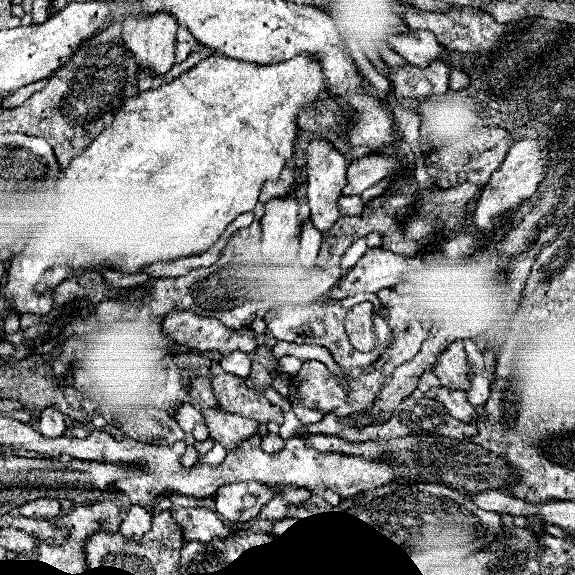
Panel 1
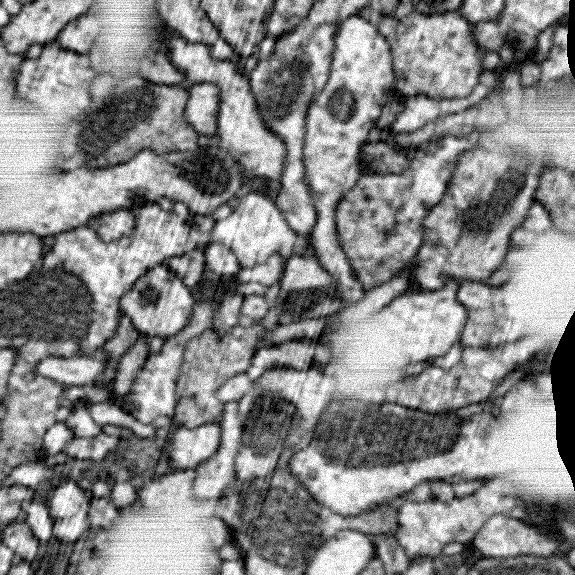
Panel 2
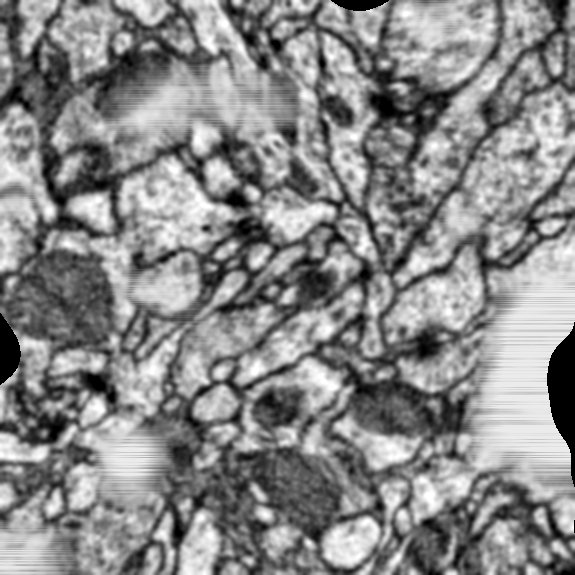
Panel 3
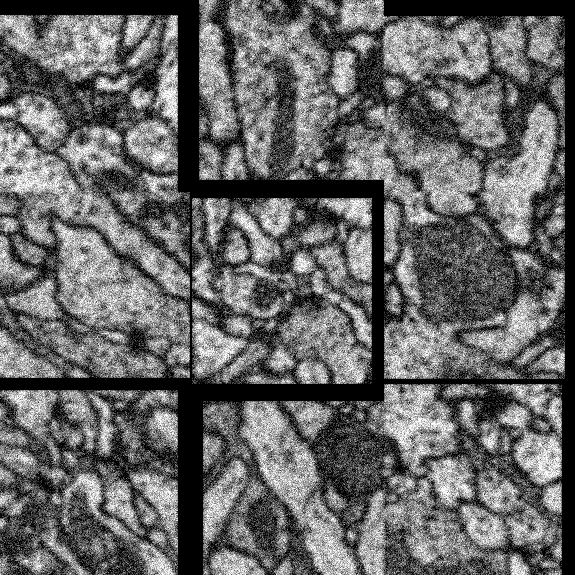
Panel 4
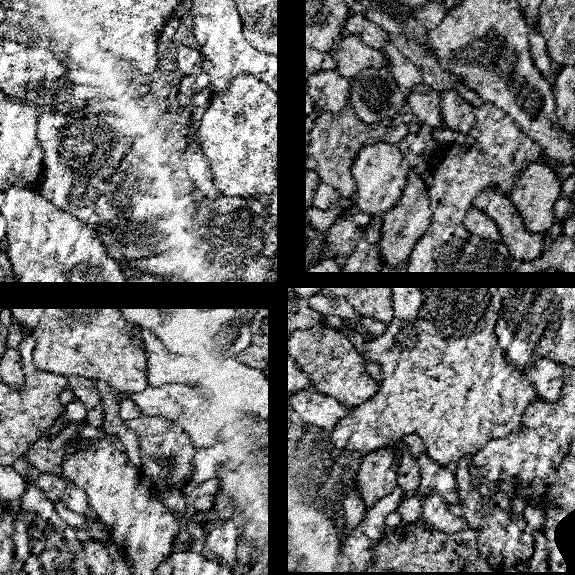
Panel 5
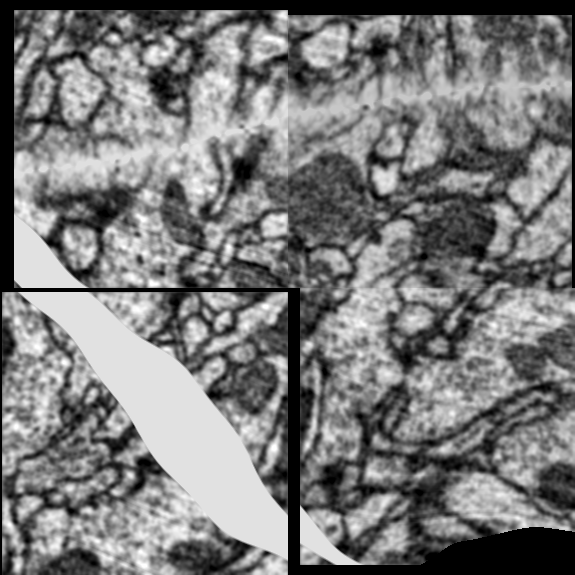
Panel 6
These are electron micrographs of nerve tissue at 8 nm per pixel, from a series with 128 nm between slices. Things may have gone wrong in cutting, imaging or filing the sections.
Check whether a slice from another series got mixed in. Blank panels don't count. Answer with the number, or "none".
1

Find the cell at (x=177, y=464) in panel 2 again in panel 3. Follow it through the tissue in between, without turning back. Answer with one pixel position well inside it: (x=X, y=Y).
(x=216, y=405)

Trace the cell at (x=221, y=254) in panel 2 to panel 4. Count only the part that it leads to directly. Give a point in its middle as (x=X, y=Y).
(x=302, y=264)

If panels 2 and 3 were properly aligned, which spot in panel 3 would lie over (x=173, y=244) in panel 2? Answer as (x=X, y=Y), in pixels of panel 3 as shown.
(x=198, y=234)

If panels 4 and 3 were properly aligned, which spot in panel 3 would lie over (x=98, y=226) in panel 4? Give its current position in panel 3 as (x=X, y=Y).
(x=463, y=226)

